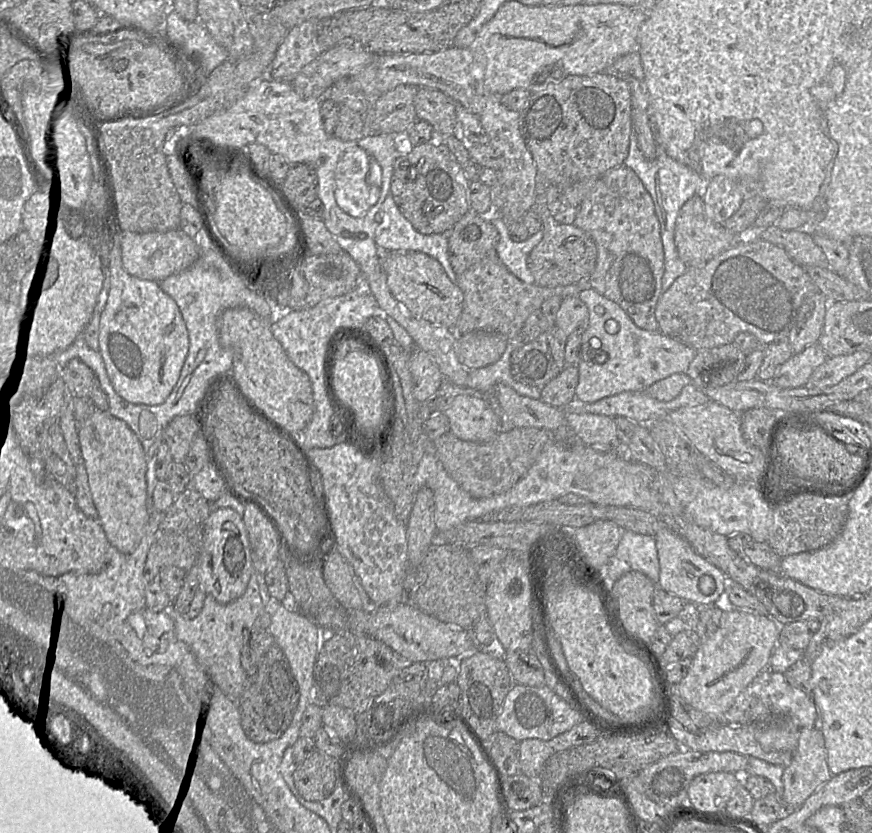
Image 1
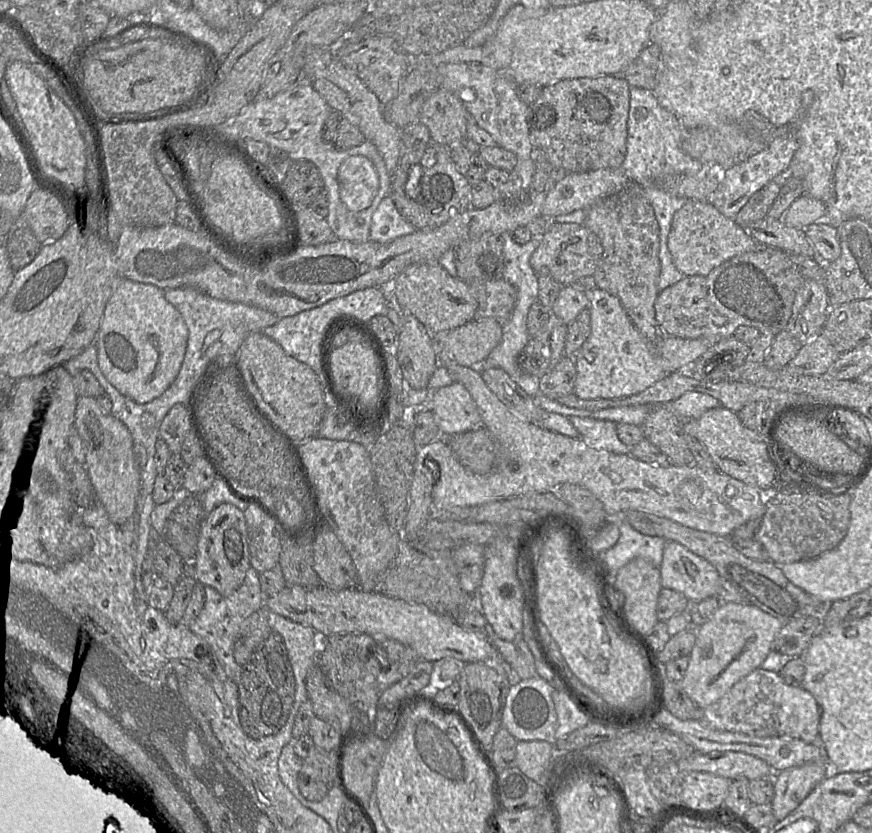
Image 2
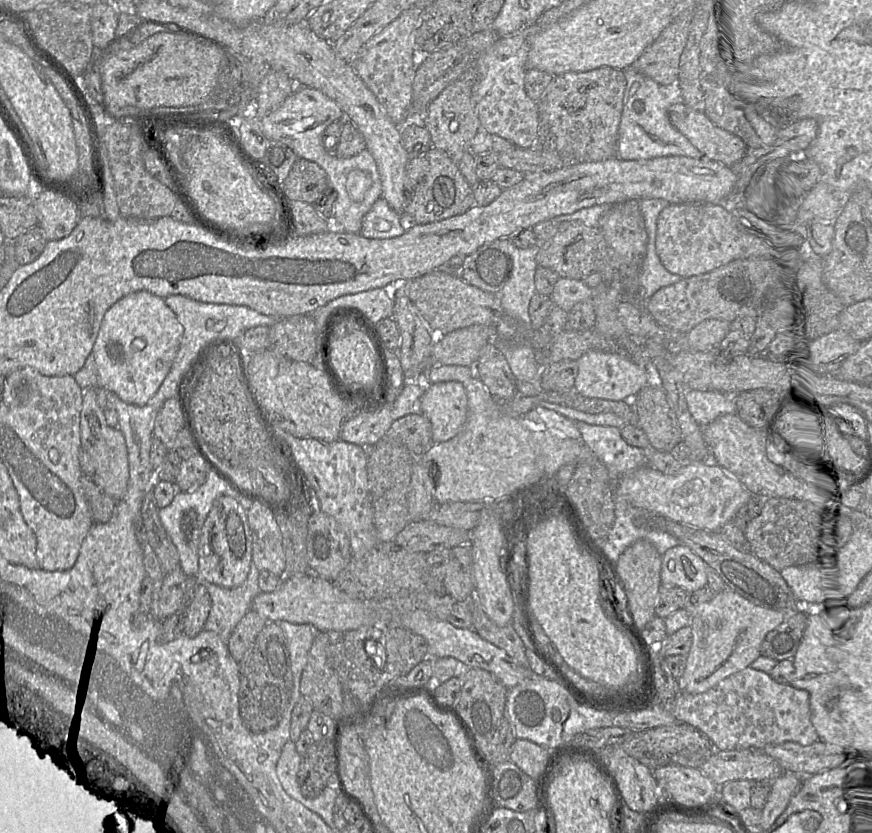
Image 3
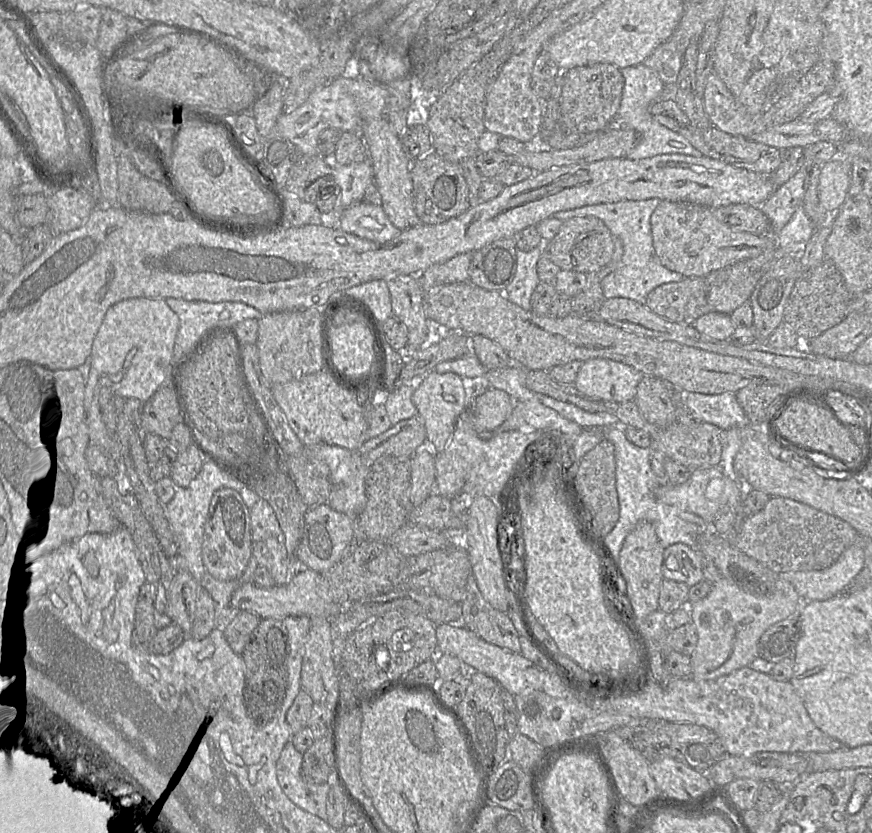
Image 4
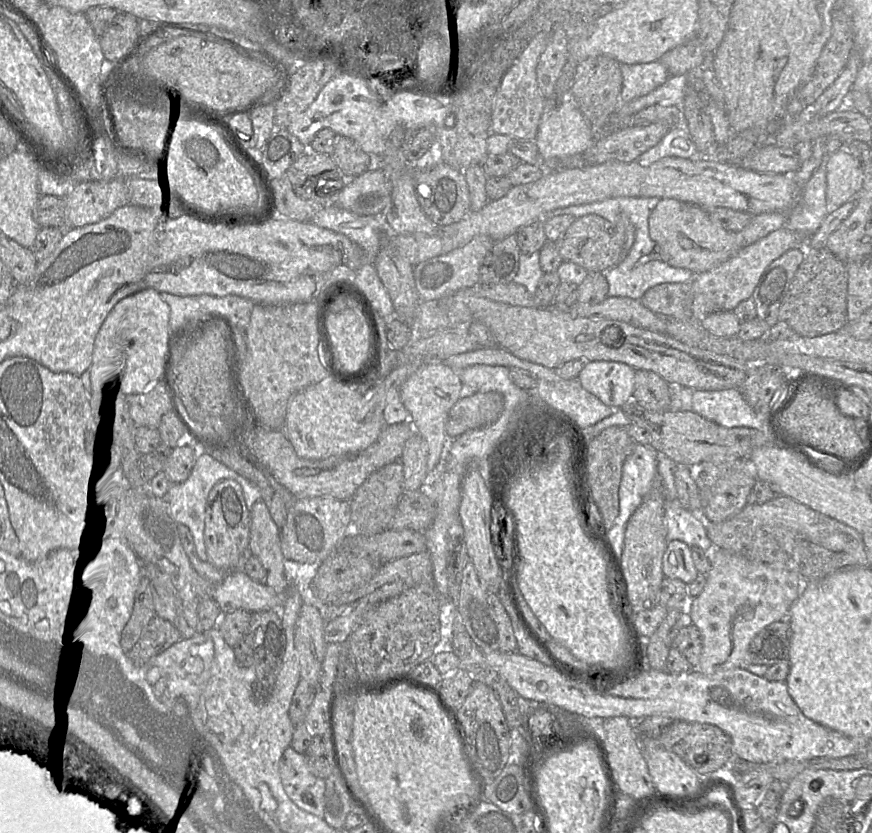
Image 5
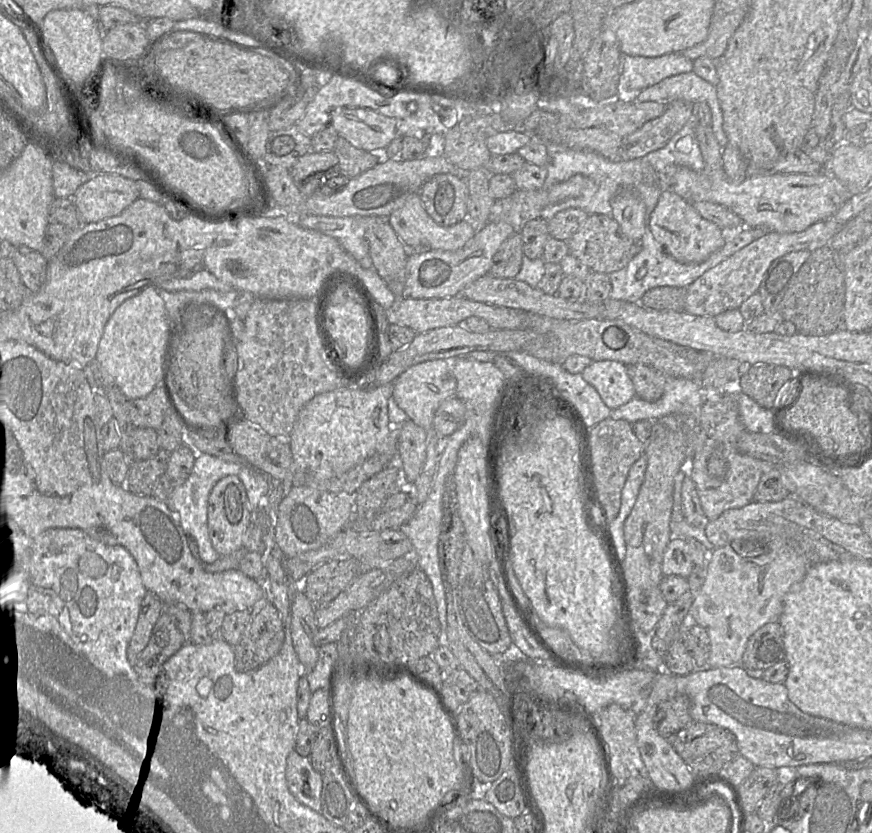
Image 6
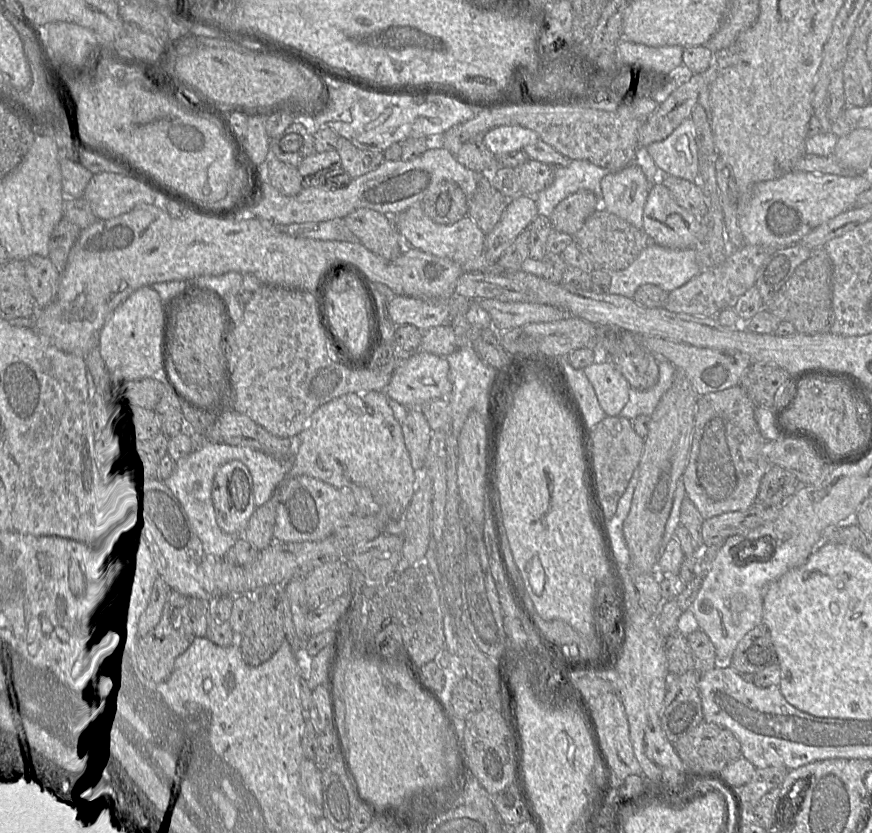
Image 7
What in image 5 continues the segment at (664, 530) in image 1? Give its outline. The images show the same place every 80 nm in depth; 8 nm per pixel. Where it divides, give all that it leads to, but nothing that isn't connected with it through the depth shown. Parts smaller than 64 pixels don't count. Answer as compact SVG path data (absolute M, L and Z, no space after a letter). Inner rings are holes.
M681 540L668 542L662 569L665 577L680 579L686 584L693 582L699 574L692 558L691 547Z

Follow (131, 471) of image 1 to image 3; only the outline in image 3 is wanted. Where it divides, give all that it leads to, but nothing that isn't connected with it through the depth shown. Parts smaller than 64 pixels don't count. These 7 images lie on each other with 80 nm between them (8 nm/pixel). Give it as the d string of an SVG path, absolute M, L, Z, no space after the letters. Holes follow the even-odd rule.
M96 388L83 389L82 410L80 413L81 449L86 451L93 462L93 480L108 496L120 501L127 491L129 462L126 441L118 428L108 426L103 410L97 403Z

